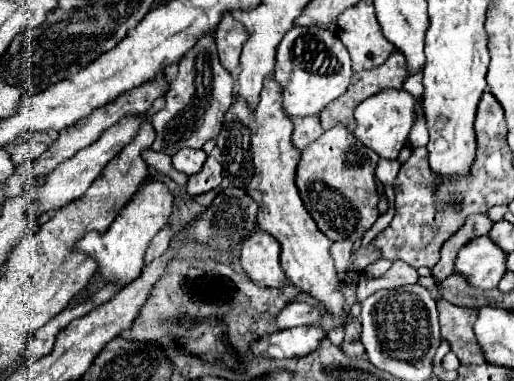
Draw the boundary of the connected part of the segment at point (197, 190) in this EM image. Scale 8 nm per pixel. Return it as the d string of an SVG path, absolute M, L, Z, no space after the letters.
M208 156L202 170L188 176L186 192L190 196L198 196L198 194L204 194L204 192L208 192L212 188L218 188L220 182L222 182L222 166L214 156Z

